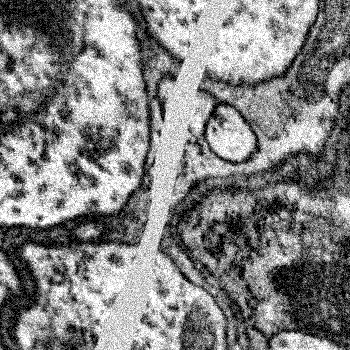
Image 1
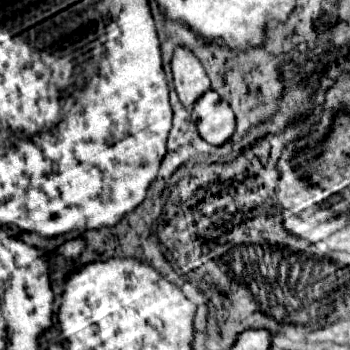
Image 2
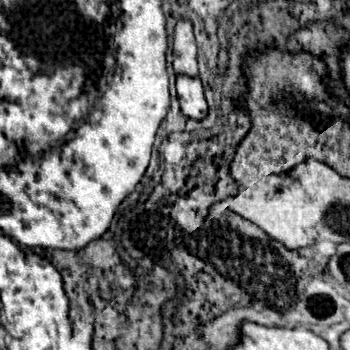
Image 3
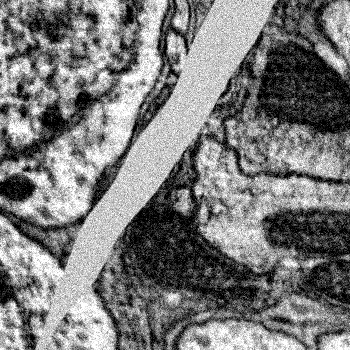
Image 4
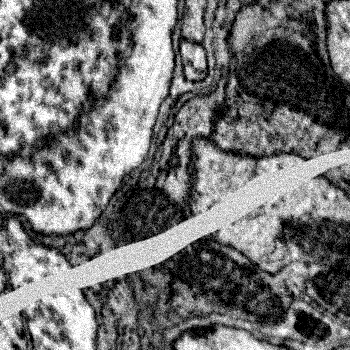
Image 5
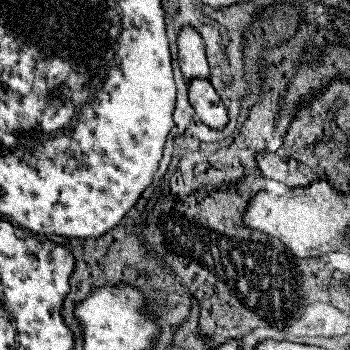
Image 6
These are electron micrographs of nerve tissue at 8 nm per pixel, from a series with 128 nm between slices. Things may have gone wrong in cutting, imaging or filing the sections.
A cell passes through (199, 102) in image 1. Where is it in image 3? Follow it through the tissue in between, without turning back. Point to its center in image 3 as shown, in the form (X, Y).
(186, 52)

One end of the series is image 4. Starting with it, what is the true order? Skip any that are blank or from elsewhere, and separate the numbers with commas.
4, 5, 3, 6, 2, 1

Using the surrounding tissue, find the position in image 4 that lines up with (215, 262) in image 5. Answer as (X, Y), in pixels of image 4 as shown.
(231, 263)

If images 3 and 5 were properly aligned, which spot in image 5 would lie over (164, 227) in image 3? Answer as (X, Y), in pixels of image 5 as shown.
(170, 207)

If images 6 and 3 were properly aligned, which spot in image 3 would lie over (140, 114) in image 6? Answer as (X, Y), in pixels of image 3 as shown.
(130, 123)

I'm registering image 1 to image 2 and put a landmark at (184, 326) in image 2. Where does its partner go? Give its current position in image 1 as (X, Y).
(196, 330)

